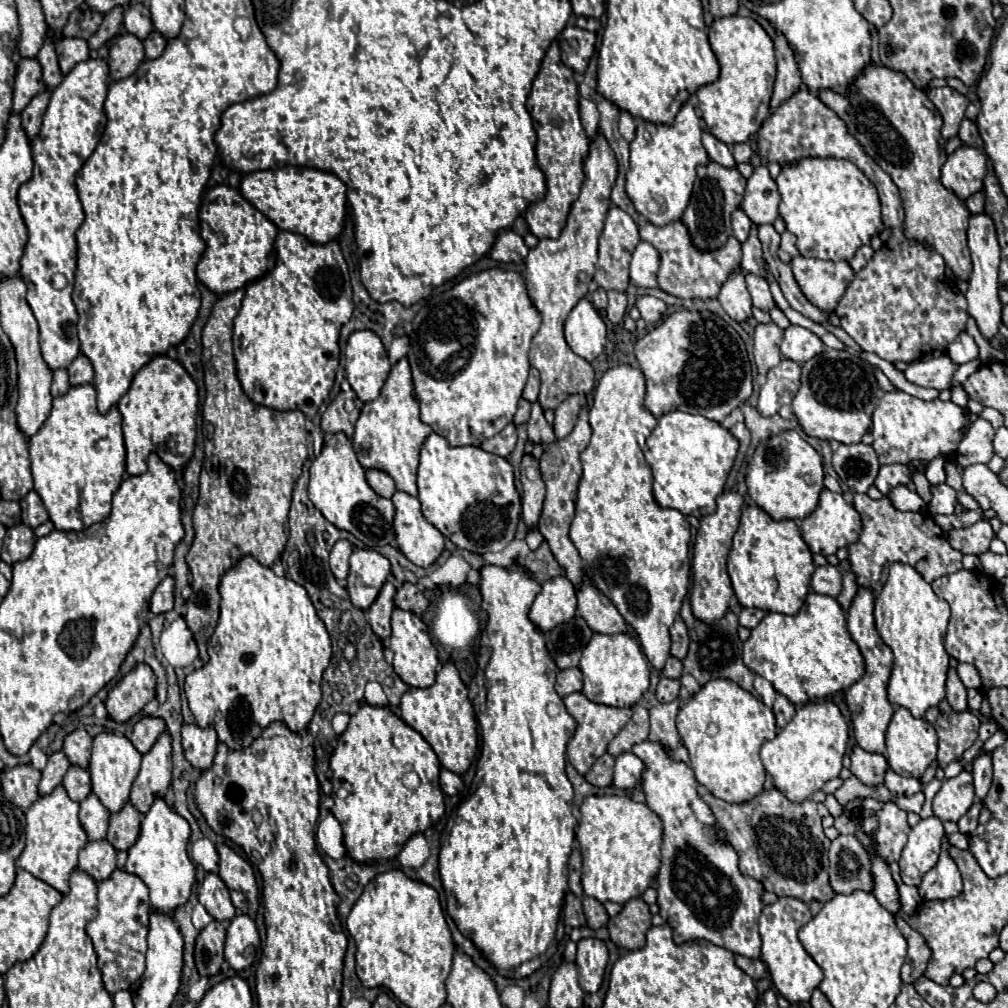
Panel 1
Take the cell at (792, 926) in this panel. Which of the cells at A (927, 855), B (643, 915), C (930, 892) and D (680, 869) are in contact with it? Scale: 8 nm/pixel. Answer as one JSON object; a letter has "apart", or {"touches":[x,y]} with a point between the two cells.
{"A":"apart","B":"apart","C":"apart","D":{"touches":[759,932]}}

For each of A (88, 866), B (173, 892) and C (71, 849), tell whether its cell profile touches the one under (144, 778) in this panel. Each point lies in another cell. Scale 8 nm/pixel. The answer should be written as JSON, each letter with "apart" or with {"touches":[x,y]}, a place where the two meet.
{"A":"apart","B":{"touches":[152,803]},"C":"apart"}

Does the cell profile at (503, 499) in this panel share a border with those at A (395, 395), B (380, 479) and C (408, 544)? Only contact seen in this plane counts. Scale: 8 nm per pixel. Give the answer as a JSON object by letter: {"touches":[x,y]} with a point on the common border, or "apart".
{"A":{"touches":[418,463]},"B":"apart","C":{"touches":[429,521]}}

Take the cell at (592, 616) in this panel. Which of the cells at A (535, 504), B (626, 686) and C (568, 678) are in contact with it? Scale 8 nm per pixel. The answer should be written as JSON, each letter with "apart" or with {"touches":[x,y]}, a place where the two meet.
{"A":"apart","B":{"touches":[611,634]},"C":"apart"}

